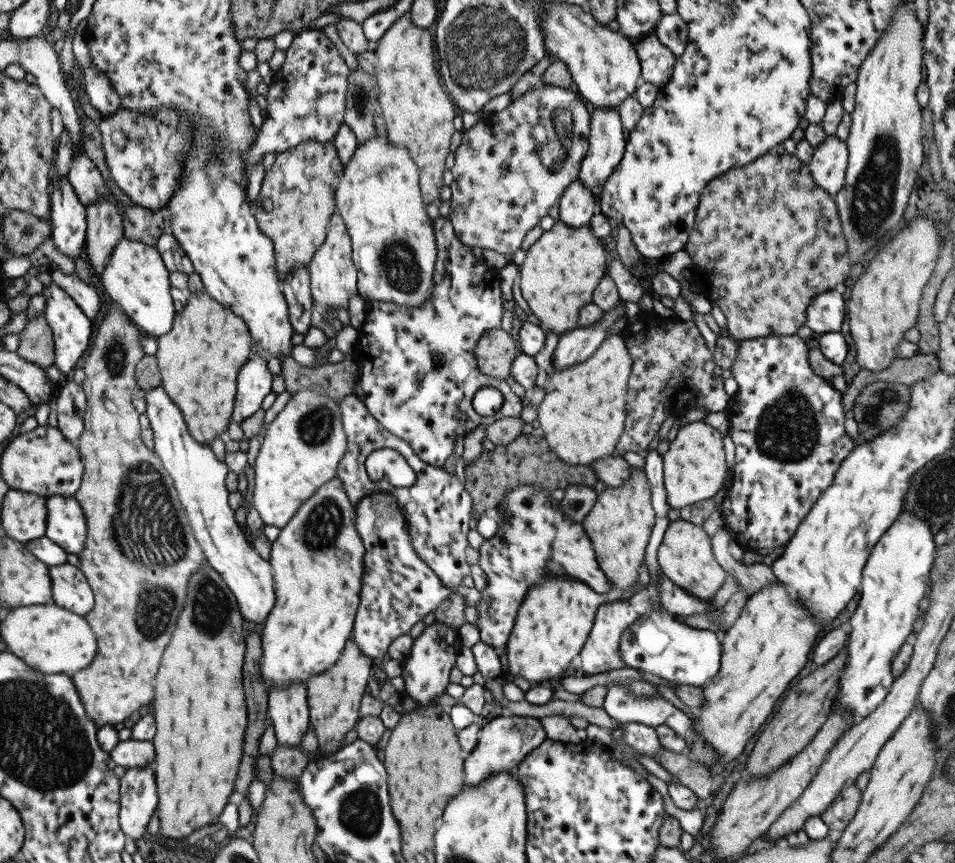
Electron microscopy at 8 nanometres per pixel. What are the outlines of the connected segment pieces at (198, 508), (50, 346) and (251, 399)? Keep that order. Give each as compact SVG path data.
M164 387L150 388L146 400L146 414L154 431L154 451L173 480L200 550L208 565L220 574L222 581L234 594L245 622L250 622L250 627L261 628L276 603L273 570L269 562L262 560L252 548L247 530L236 522L235 511L228 505L230 492L225 480L229 470L226 463L208 445L201 445L194 440L182 411L166 394Z
M44 315L29 320L18 335L20 343L17 353L28 362L47 369L55 362L55 342L52 329Z
M252 352L249 359L239 368L236 379L234 410L231 418L241 423L258 412L262 400L272 388L272 373L266 365L268 357L264 353Z

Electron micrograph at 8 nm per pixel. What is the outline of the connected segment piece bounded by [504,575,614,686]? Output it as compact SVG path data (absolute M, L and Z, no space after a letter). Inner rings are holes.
M548 575L543 579L524 596L504 651L510 674L523 676L531 686L550 685L560 672L570 668L572 659L580 655L589 638L598 607L614 602L612 594L602 596L580 580L564 575Z

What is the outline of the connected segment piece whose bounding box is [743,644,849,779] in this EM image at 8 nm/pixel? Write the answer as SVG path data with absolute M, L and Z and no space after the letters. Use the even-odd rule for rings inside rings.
M846 644L841 648L838 656L808 674L790 689L789 694L782 700L778 713L772 716L772 720L768 722L768 726L764 728L754 744L754 750L750 752L748 762L746 762L746 770L750 772L750 776L743 778L758 779L775 771L803 751L804 747L814 738L819 728L828 720L831 708L835 704L841 672L848 661L848 651Z

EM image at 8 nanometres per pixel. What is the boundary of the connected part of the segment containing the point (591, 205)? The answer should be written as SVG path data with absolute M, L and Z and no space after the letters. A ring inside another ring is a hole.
M574 180L561 196L559 219L569 227L589 226L590 218L596 212L597 200L580 180Z

